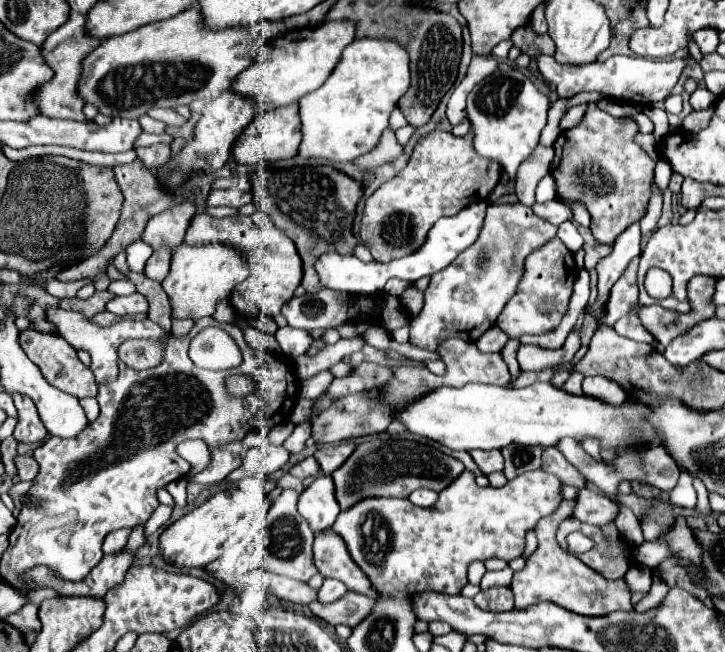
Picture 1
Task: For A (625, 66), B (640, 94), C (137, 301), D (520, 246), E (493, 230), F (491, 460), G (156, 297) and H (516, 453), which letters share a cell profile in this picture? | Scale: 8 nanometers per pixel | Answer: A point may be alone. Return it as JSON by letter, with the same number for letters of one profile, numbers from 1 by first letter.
{"A":1,"B":1,"C":2,"D":3,"E":3,"F":4,"G":5,"H":6}

